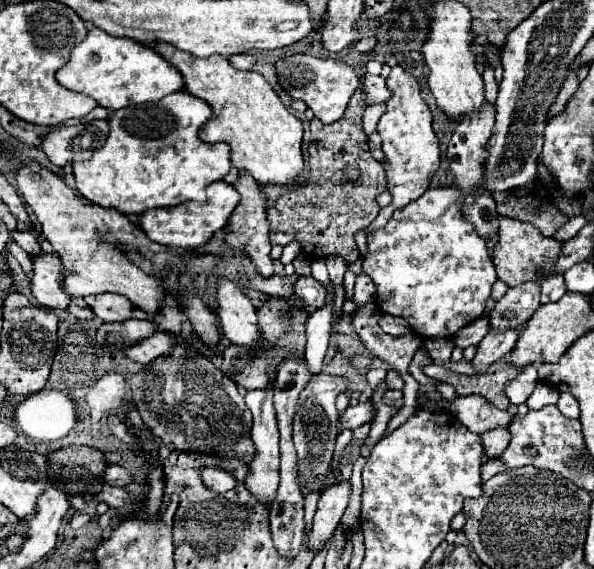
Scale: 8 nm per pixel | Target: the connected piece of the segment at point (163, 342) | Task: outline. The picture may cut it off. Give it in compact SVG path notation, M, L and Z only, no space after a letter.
M160 331L160 333L154 333L152 337L136 343L134 347L126 349L124 353L138 363L152 363L152 359L170 355L170 351L174 349L174 339L178 339L178 335Z

